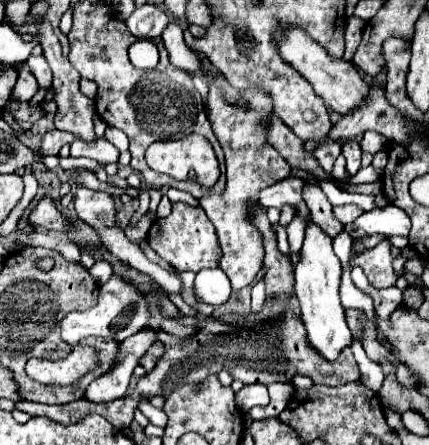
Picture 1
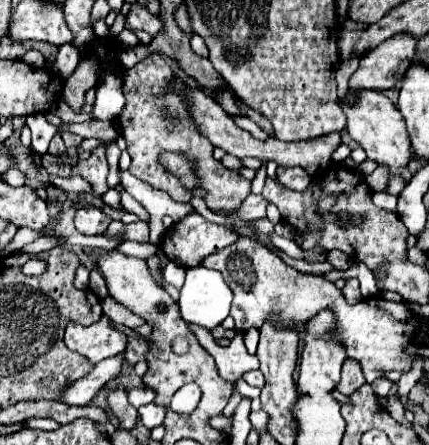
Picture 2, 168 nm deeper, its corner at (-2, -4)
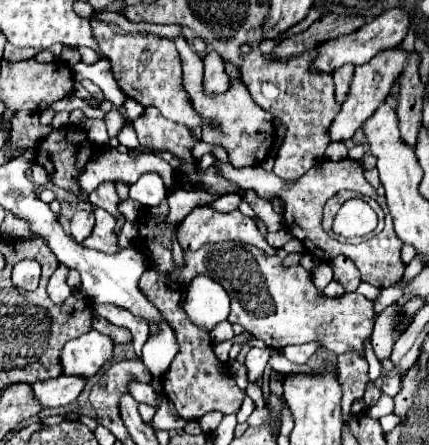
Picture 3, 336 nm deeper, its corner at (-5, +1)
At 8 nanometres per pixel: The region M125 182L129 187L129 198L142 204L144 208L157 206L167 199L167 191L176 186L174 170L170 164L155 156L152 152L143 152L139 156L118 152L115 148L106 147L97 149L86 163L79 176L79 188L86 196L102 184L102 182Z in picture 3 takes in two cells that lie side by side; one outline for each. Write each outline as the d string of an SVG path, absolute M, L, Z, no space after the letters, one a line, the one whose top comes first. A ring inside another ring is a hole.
M112 147L101 148L93 153L83 168L79 176L79 188L89 196L102 182L125 182L132 185L148 172L157 172L168 190L177 184L170 164L152 152L131 156Z
M157 172L143 174L134 184L128 185L129 198L142 204L144 208L157 206L167 199L167 187Z

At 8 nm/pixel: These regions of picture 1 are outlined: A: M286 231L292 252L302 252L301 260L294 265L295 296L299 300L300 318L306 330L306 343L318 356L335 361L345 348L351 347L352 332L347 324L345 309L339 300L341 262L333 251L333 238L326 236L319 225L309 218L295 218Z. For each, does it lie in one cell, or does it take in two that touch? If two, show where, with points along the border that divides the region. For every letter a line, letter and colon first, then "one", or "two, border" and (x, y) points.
A: two, border (309, 219), (304, 230), (301, 250)

